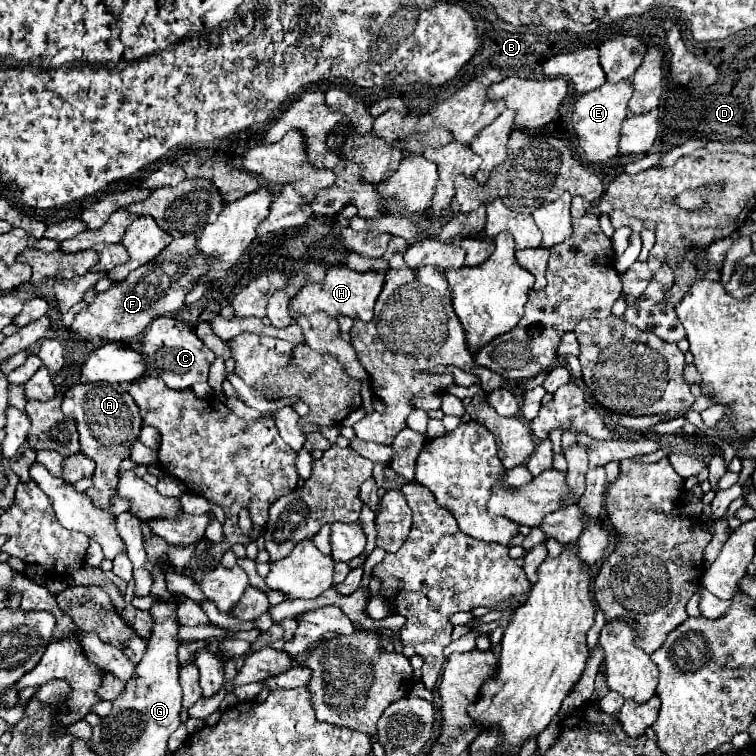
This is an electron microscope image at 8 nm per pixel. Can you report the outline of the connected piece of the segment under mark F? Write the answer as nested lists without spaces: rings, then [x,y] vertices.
[[[182,235],[174,239],[152,263],[138,267],[128,275],[128,279],[112,285],[106,293],[96,295],[94,301],[86,309],[82,309],[68,327],[74,333],[74,339],[92,341],[98,337],[102,341],[126,343],[136,335],[144,333],[152,319],[180,311],[188,293],[188,283],[204,275],[206,269],[204,255],[196,251],[196,239],[196,235]]]

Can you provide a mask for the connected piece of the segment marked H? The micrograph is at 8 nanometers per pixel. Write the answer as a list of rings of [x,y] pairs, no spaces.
[[[332,265],[326,269],[326,277],[322,283],[308,283],[292,301],[290,301],[290,317],[296,315],[312,315],[316,311],[328,313],[332,319],[338,315],[346,315],[350,319],[370,321],[374,317],[374,303],[382,291],[384,275],[382,273],[356,273],[350,267]]]

